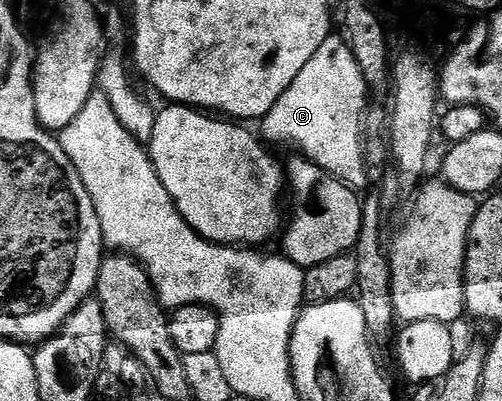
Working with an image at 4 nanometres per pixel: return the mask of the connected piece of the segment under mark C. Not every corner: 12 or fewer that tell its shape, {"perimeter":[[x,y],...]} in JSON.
{"perimeter":[[331,35],[261,136],[362,191],[368,88]]}

